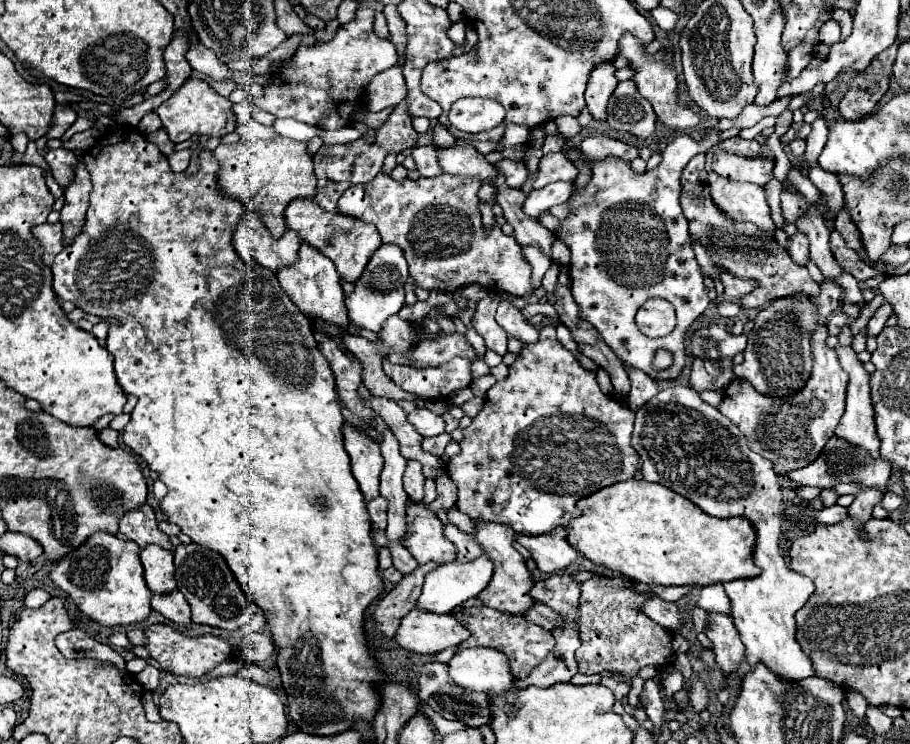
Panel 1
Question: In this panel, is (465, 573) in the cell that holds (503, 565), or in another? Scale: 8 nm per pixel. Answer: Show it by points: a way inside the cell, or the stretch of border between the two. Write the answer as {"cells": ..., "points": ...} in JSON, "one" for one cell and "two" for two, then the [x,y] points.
{"cells":"two","points":[[478,597],[478,594],[490,583],[491,575],[493,574],[492,561],[487,559],[486,554],[483,553]]}

